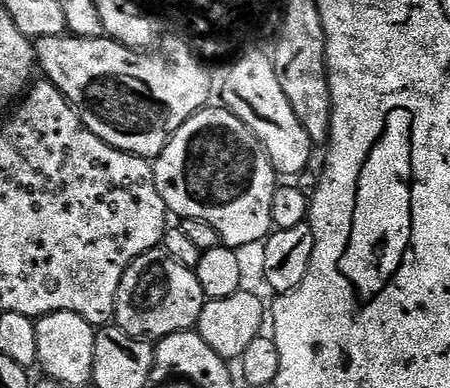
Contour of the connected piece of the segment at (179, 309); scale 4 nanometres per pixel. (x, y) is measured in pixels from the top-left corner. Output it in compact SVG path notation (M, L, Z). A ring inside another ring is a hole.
M162 247L141 254L125 270L115 299L114 323L130 336L158 342L164 336L190 332L201 318L205 297L192 269L181 266Z

